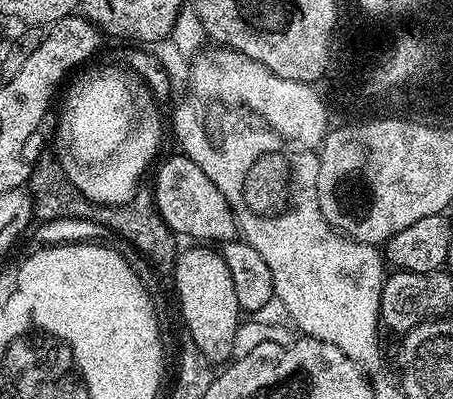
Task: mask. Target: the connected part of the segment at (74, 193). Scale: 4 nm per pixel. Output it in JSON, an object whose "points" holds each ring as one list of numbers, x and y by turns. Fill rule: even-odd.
{"points":[[43,154,36,159,31,171,29,195,31,210,36,221,92,220,95,224,104,224,109,231,116,232,123,240,128,240,161,275,170,277,174,273,177,237,155,209,155,194,150,187,136,188,135,195,124,204,92,204,79,193,73,182,69,182,65,170,59,165,58,156]]}

